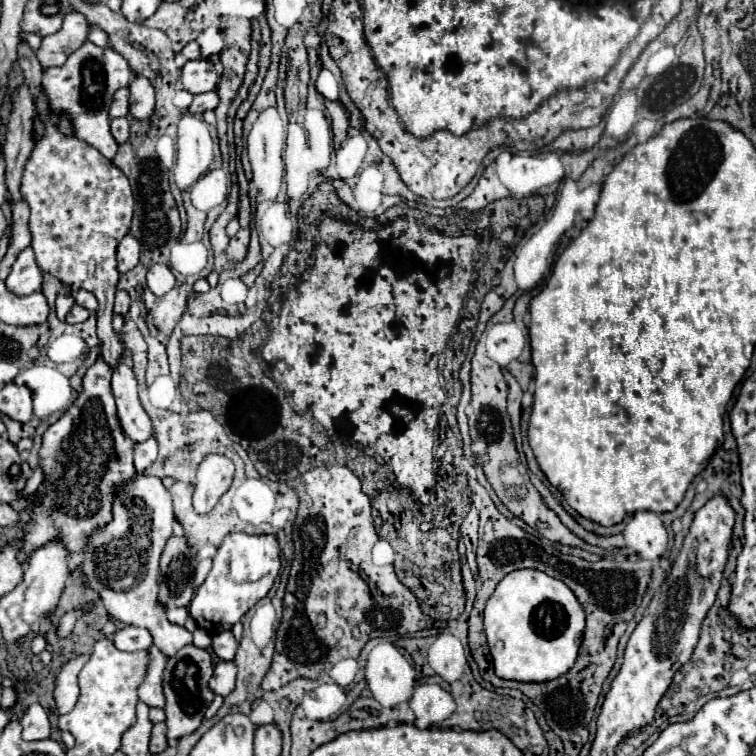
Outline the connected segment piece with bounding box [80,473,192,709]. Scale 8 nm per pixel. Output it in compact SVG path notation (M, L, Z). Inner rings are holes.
M136 473L134 479L120 483L116 487L112 503L112 521L104 527L96 527L96 531L88 537L80 563L84 585L100 595L106 611L114 619L130 625L114 635L114 645L120 651L138 651L148 649L154 639L156 647L150 647L148 677L142 681L138 697L148 707L160 707L160 709L166 703L162 695L162 671L166 665L164 655L172 657L176 655L178 649L192 643L192 633L180 625L172 625L164 615L164 607L156 601L158 579L160 579L158 559L166 545L166 539L172 535L172 521L174 511L168 489L154 475ZM142 627L146 627L152 635L148 635L148 631L144 631Z

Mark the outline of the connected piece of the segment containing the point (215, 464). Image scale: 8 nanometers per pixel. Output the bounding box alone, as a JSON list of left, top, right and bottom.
[194,455,234,513]

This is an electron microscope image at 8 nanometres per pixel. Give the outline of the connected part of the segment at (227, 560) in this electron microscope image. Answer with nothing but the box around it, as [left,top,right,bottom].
[188,533,280,635]

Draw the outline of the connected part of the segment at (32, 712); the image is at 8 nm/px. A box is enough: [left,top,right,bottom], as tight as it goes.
[22,701,50,741]

